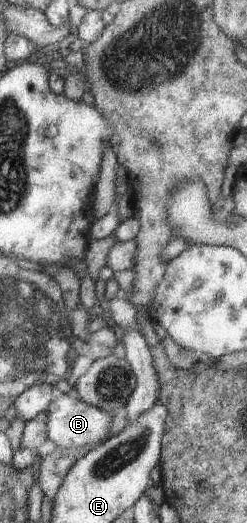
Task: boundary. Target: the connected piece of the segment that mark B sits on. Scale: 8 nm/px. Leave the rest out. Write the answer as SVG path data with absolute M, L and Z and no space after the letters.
M62 396L50 404L48 411L47 430L50 441L60 448L83 448L98 446L107 442L113 435L114 414L87 404L82 399Z

